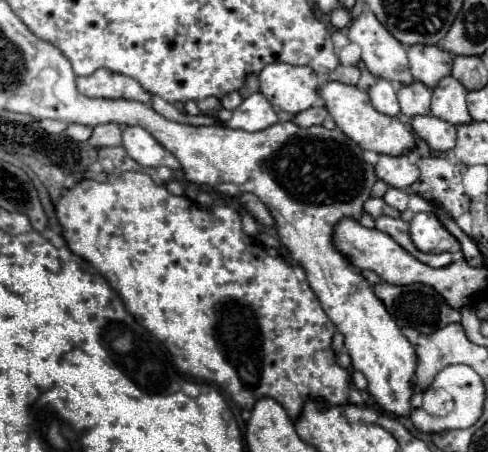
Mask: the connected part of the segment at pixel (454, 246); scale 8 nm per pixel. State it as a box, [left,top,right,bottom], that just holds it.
[410,212,460,252]

